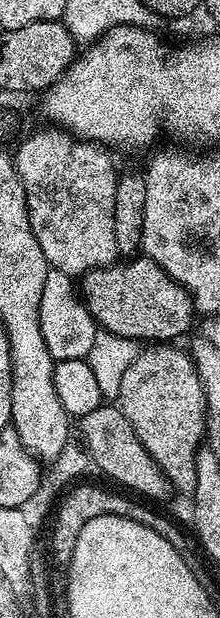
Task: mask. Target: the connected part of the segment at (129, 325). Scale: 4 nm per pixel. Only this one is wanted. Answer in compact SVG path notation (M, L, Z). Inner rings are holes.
M144 254L134 255L128 262L114 262L107 268L92 268L80 277L79 291L98 329L138 342L176 341L176 336L192 326L195 317L188 290Z

